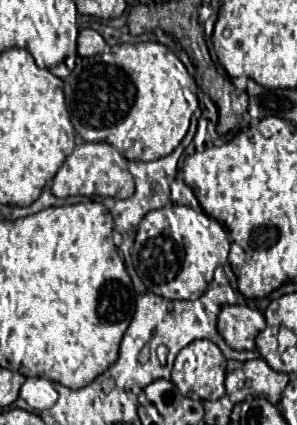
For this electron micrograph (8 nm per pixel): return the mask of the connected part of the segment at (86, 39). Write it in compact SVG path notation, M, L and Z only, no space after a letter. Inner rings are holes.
M79 30L79 38L77 38L77 52L79 56L95 56L101 54L105 50L105 40L101 38L99 32L95 30Z

